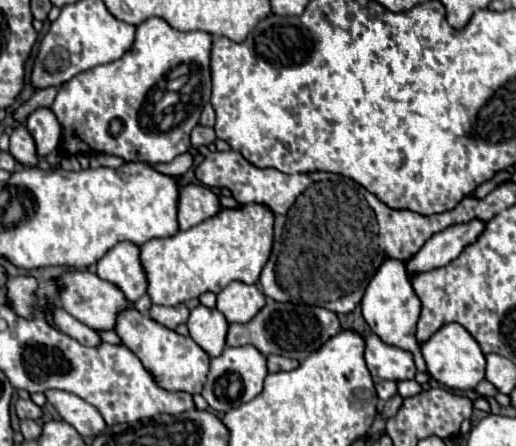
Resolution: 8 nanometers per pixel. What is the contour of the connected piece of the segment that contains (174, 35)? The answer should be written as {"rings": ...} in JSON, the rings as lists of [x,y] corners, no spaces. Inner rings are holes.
{"rings":[[[160,17],[140,23],[136,27],[136,41],[124,57],[78,73],[58,89],[50,111],[62,127],[62,151],[72,155],[96,151],[122,157],[124,161],[146,163],[170,163],[176,155],[190,151],[190,131],[198,125],[200,111],[210,95],[210,47],[212,37],[208,33],[180,33]],[[178,65],[190,65],[198,73],[198,97],[190,97],[186,117],[174,121],[174,127],[168,131],[160,131],[162,117],[154,113],[152,89]],[[194,103],[196,107],[190,107]],[[112,123],[118,123],[114,133]]]}

